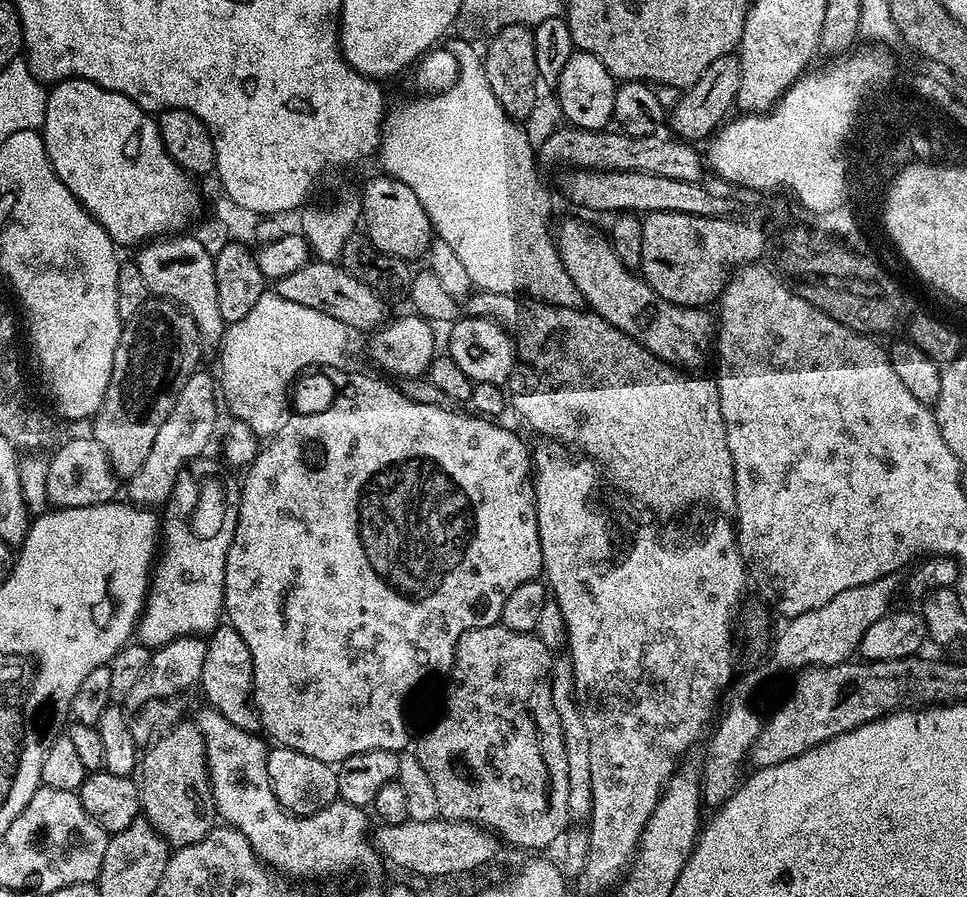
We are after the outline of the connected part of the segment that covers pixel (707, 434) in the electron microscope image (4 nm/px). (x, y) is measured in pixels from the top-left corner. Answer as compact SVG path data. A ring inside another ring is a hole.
M429 270L417 271L412 277L412 285L406 297L407 303L412 303L412 308L417 317L421 320L435 322L435 320L455 321L461 315L460 307L464 307L469 317L487 318L495 320L500 327L508 331L516 349L516 362L512 366L512 374L508 377L506 385L510 393L511 407L516 407L516 412L529 424L529 429L536 433L540 428L636 428L636 460L640 460L640 476L644 476L644 492L656 492L656 504L664 508L664 512L671 512L673 517L679 517L686 511L691 504L709 504L712 508L717 508L717 513L728 514L736 507L736 483L734 482L734 458L730 458L730 442L726 442L726 422L722 418L722 406L720 405L720 391L715 379L711 375L689 374L687 371L673 368L664 360L660 360L650 350L646 350L637 340L631 340L626 333L610 326L600 316L591 310L583 307L567 308L557 304L546 304L542 300L531 298L517 298L515 295L507 296L497 292L473 291L467 299L463 301L455 300L450 294L446 294L439 285L438 278Z

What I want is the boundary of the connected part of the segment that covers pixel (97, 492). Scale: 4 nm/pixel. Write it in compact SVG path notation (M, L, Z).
M87 435L77 440L68 440L52 456L48 473L44 476L44 488L51 502L58 508L77 508L78 506L98 506L115 501L118 477L106 450L100 443Z

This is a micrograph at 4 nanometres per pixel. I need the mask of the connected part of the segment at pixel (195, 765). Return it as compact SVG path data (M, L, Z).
M191 719L175 724L169 732L161 731L143 753L138 764L138 783L143 819L149 820L173 849L178 849L202 842L217 827L218 813L208 783L206 742Z

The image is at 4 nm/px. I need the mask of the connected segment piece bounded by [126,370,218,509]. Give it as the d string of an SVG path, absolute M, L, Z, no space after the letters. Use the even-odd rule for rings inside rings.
M204 371L195 372L186 382L186 386L182 386L178 402L174 402L174 410L170 410L166 422L162 422L154 438L154 446L150 446L146 462L142 462L138 474L127 477L127 499L131 503L151 509L167 504L176 488L180 472L185 471L193 460L205 455L204 447L211 442L212 435L216 432L218 380L213 373L211 376Z

